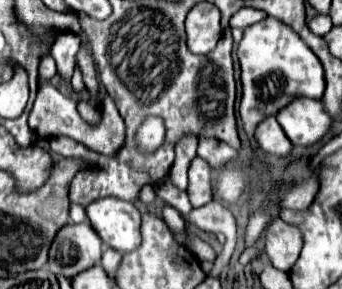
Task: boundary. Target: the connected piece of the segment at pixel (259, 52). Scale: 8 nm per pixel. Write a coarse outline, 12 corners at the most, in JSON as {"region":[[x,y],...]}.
{"region":[[277,18],[237,48],[245,132],[293,98],[323,96],[319,58]]}

